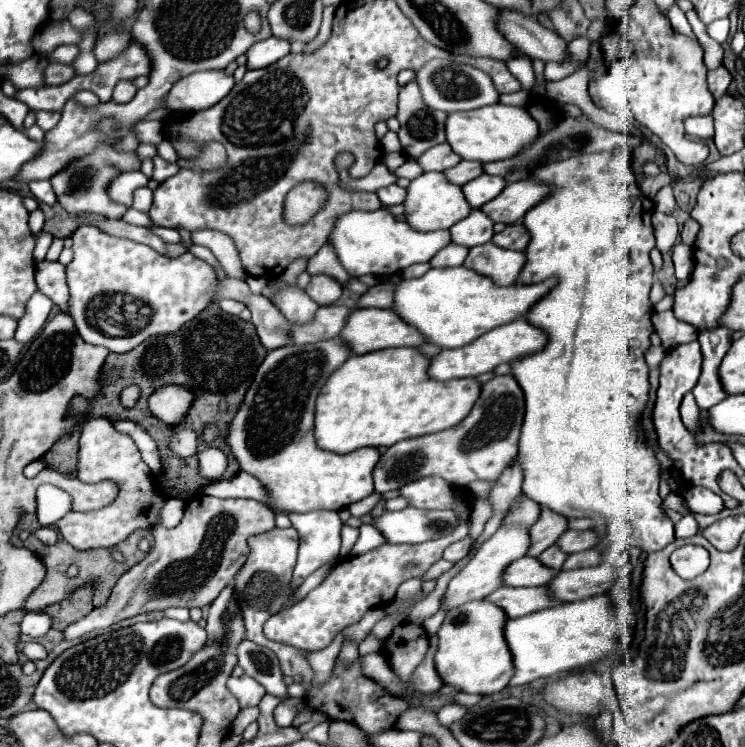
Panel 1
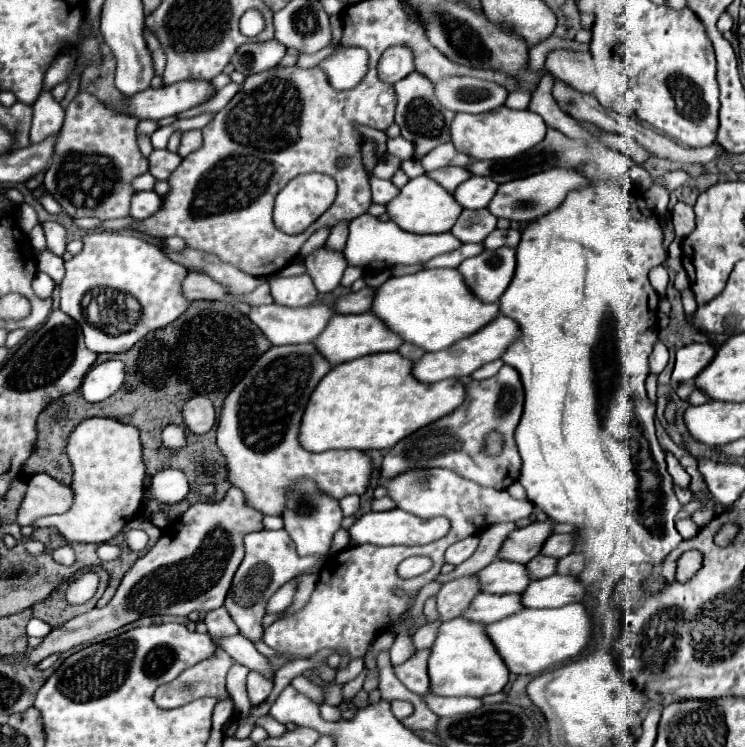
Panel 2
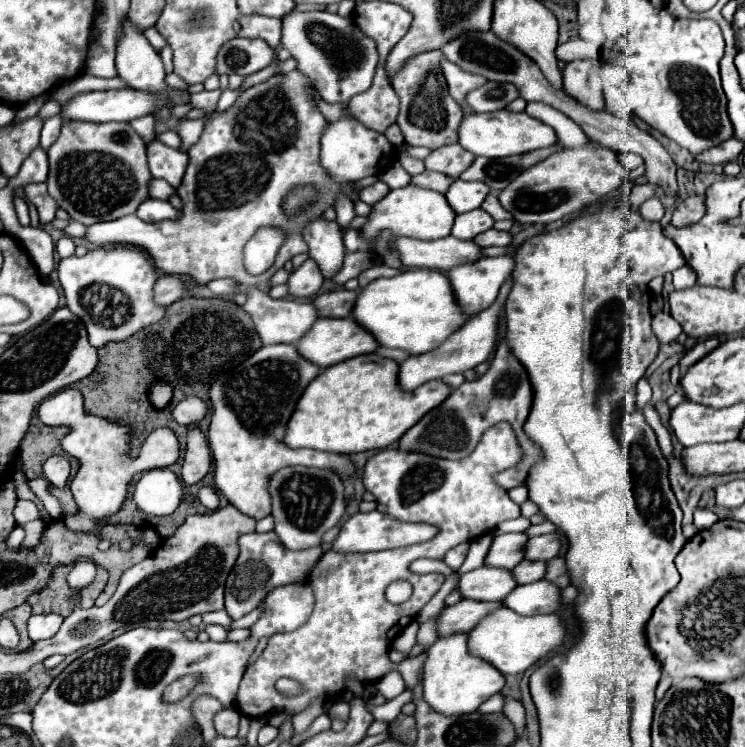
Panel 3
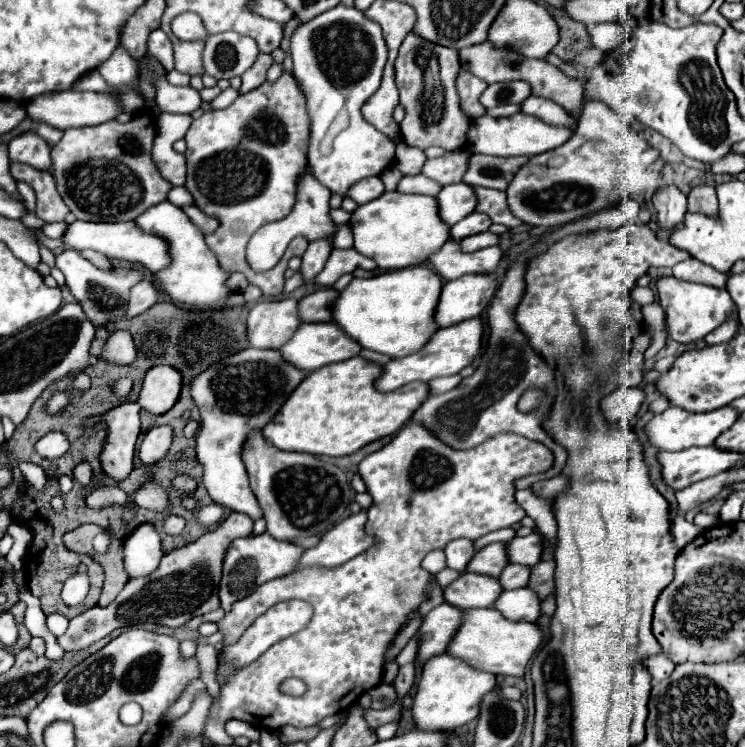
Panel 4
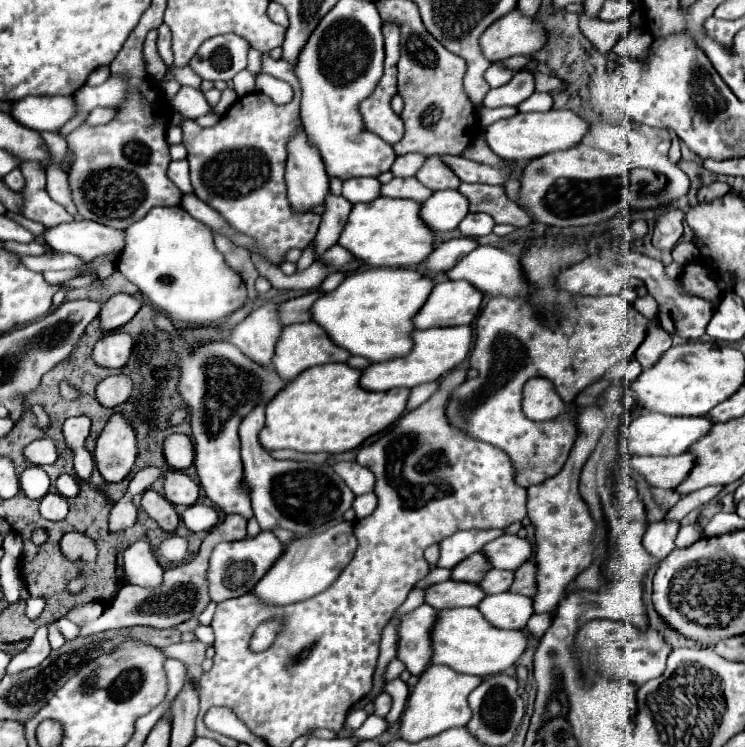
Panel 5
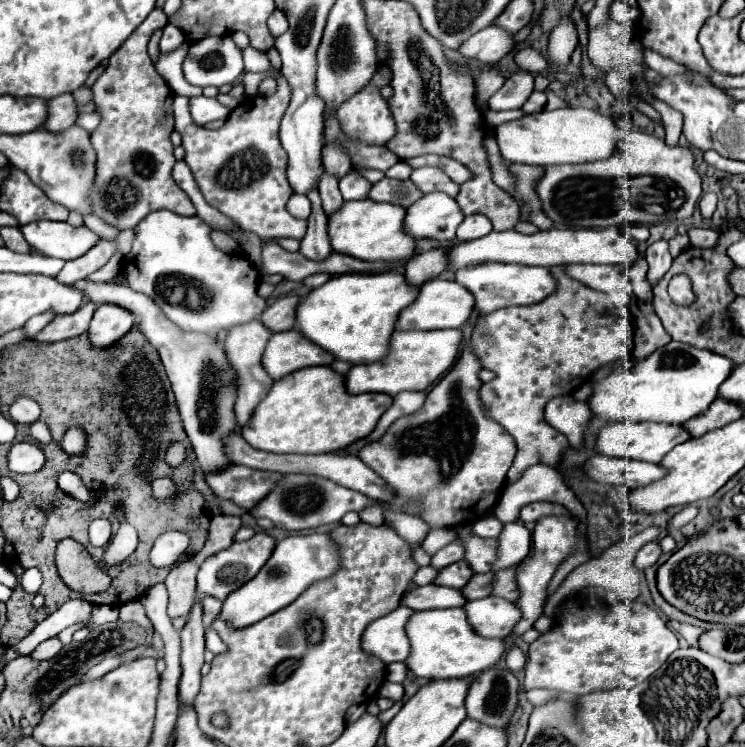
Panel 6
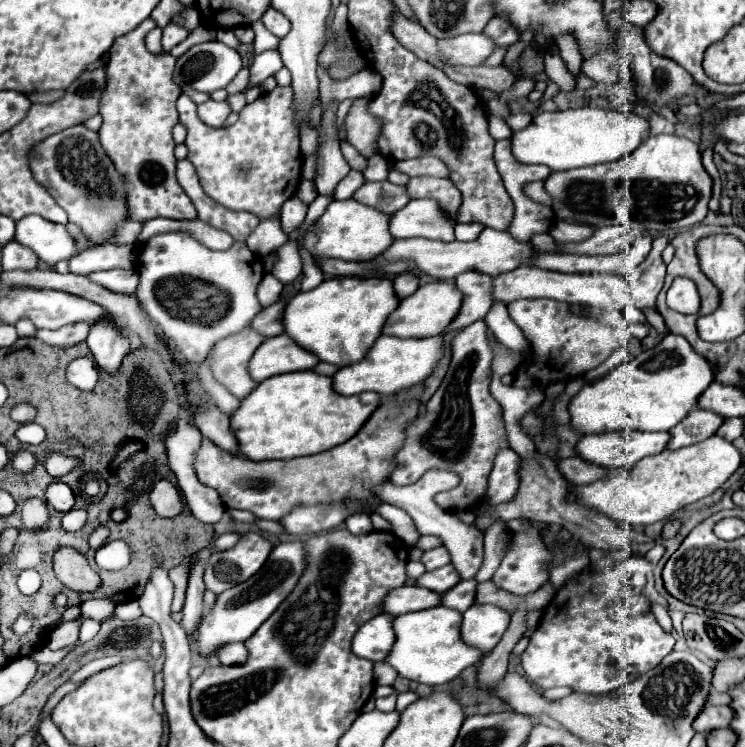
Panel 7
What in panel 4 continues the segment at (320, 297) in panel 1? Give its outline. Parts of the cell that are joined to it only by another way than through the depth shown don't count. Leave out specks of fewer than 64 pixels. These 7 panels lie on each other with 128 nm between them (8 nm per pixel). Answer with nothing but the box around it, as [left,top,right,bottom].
[246,168,334,272]

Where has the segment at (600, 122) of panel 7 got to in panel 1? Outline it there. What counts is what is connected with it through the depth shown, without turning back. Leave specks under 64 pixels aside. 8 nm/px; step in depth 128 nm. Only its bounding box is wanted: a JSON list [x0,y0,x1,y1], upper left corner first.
[446,104,540,162]

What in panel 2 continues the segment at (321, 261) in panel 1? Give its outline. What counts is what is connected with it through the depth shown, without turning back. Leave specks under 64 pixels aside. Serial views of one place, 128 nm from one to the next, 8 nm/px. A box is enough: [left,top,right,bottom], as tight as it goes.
[326,220,348,250]

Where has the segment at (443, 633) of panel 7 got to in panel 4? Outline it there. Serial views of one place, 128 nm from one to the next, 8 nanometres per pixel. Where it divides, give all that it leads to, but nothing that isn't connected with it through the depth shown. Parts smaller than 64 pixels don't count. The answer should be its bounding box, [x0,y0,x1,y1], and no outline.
[446,608,542,676]

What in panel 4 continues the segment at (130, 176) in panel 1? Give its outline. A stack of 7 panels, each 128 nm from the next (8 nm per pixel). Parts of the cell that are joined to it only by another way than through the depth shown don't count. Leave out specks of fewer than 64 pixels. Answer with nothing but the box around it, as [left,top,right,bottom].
[168,186,196,208]

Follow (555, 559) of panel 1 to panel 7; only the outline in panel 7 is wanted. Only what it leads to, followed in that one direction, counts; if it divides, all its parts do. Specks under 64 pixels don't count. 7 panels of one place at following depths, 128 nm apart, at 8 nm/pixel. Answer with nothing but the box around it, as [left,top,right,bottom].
[442,580,476,612]

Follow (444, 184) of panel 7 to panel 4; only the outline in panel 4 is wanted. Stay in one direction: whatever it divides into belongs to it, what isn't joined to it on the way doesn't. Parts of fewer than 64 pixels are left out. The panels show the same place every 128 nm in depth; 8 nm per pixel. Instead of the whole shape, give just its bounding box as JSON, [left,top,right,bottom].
[422,150,470,184]

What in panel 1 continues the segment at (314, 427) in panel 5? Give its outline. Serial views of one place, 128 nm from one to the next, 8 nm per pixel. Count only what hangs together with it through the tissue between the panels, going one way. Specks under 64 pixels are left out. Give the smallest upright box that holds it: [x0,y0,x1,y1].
[314,348,480,454]

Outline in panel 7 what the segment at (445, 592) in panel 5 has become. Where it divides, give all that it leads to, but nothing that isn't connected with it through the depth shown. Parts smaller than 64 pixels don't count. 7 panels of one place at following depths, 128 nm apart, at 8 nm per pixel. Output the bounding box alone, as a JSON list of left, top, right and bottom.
[382,586,440,616]

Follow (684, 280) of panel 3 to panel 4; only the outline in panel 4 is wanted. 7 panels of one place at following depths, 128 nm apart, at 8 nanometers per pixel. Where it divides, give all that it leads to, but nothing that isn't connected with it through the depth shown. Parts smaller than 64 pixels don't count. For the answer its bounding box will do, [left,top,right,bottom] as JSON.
[672,258,728,288]

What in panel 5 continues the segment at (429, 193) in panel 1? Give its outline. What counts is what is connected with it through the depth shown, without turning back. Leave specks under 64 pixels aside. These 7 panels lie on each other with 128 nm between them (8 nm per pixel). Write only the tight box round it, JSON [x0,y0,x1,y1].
[338,198,432,266]

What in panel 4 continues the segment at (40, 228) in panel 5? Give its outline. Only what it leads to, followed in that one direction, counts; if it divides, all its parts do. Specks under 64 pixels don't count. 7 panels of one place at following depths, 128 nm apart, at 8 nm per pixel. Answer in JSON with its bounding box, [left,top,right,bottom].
[42,222,67,239]

